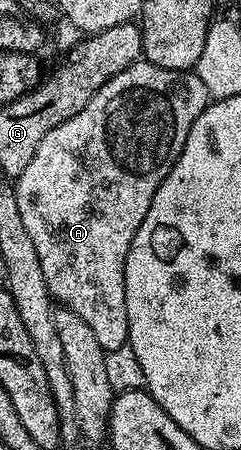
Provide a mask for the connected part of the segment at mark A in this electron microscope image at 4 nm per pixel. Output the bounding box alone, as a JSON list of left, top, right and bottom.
[16,61,209,352]

